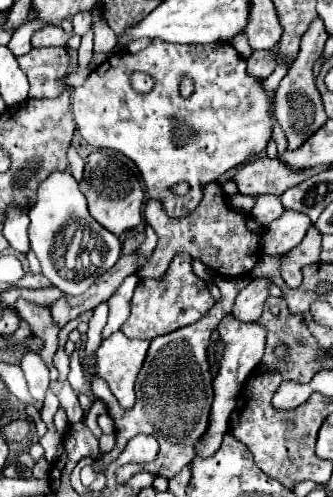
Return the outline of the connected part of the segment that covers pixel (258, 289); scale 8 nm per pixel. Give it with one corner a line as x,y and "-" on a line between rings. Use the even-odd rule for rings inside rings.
256,279
256,281
250,281
234,299
234,307
232,307
232,315
242,321
242,323
248,323
248,321
256,321
260,315
262,315
262,307
264,307
264,301
268,297
268,291
266,291
266,285
270,283
270,279

